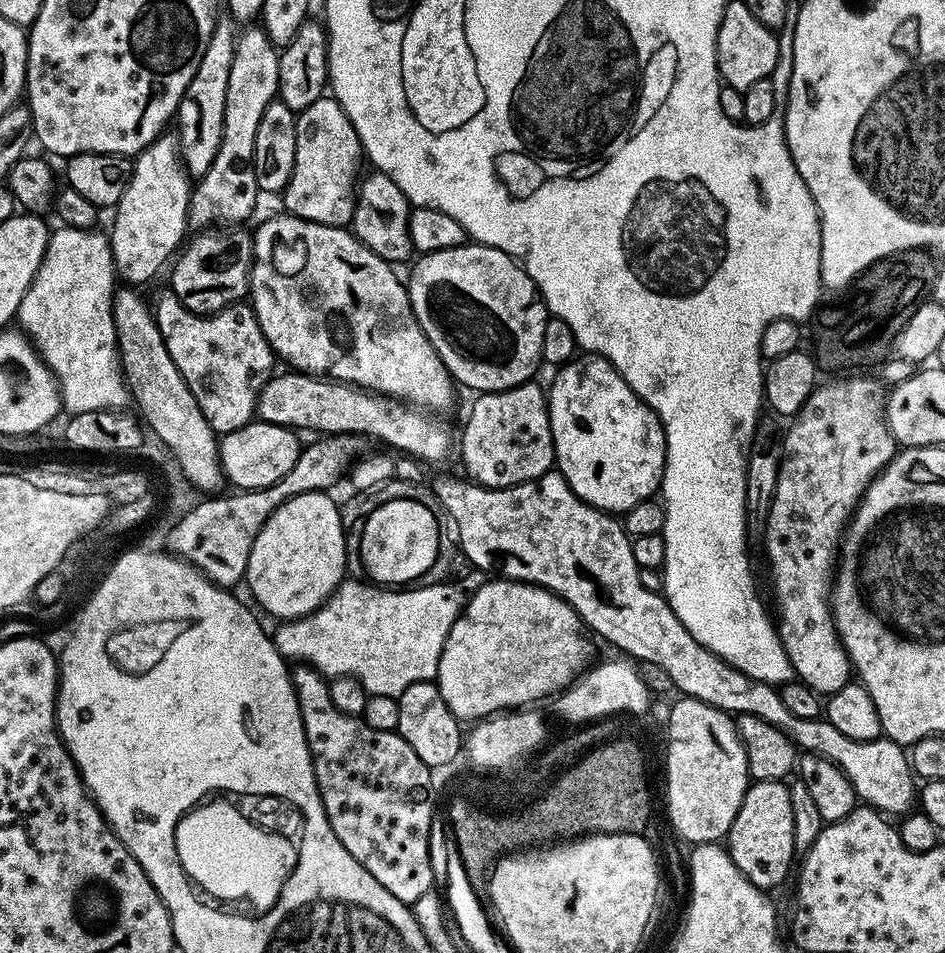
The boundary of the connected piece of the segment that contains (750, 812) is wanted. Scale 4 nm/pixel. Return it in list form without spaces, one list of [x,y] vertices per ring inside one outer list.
[[[757,780],[749,783],[746,794],[742,798],[742,806],[738,810],[738,814],[734,818],[734,822],[728,831],[726,837],[726,847],[728,853],[730,854],[730,858],[734,862],[734,866],[738,866],[738,870],[742,870],[742,874],[746,874],[746,878],[750,878],[750,882],[754,882],[754,886],[758,886],[759,888],[763,888],[765,890],[773,890],[772,888],[778,887],[779,884],[787,878],[788,871],[790,871],[791,868],[793,871],[794,868],[794,860],[792,864],[792,856],[794,857],[796,847],[794,846],[794,810],[790,810],[790,790],[788,789],[788,784],[785,783],[784,780]]]

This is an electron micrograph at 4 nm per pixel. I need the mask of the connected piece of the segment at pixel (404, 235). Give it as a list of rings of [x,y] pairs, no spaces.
[[[372,170],[369,173],[368,177],[365,175],[359,181],[356,190],[356,205],[350,231],[367,248],[374,250],[374,254],[378,254],[378,258],[387,260],[393,266],[400,266],[403,260],[411,261],[414,256],[408,225],[412,208],[408,199],[402,194],[402,190],[398,190],[398,186],[385,172]]]

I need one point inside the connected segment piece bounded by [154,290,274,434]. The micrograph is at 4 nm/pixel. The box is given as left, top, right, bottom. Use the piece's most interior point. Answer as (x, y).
(225, 359)

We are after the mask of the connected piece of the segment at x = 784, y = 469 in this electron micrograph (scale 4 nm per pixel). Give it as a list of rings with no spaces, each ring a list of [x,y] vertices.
[[[852,374],[849,380],[840,380],[844,378],[832,378],[829,384],[821,383],[810,394],[810,398],[801,407],[800,411],[795,416],[791,417],[792,424],[783,433],[782,439],[784,441],[784,451],[782,452],[782,462],[780,463],[780,473],[778,474],[778,490],[774,490],[774,502],[770,506],[770,514],[766,522],[766,530],[764,531],[764,538],[762,547],[764,547],[764,556],[768,559],[768,568],[772,571],[772,588],[776,591],[776,608],[780,611],[780,620],[778,616],[778,631],[780,640],[784,644],[786,654],[792,663],[793,673],[803,683],[807,684],[816,694],[831,694],[842,690],[842,686],[846,686],[854,676],[854,669],[852,660],[848,657],[848,652],[844,648],[840,636],[836,633],[836,623],[832,617],[832,606],[830,597],[832,595],[832,586],[834,577],[838,571],[838,553],[840,550],[840,541],[842,533],[848,527],[849,520],[852,519],[857,504],[864,496],[864,492],[875,480],[879,472],[883,472],[892,457],[898,451],[898,443],[895,437],[892,436],[891,430],[888,428],[887,418],[885,416],[885,399],[886,388],[879,379],[871,380],[868,376],[860,376],[864,374]]]

